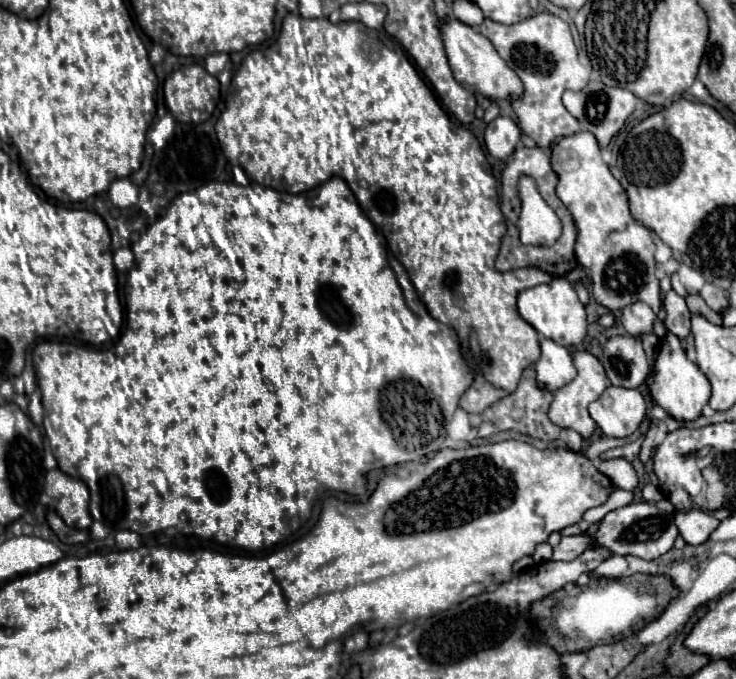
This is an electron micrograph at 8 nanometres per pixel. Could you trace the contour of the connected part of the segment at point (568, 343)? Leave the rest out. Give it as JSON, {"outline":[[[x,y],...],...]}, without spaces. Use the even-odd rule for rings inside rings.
{"outline":[[[559,277],[553,279],[547,285],[535,285],[531,289],[525,289],[519,293],[517,299],[517,309],[519,315],[537,329],[537,333],[545,335],[547,339],[553,339],[555,343],[563,345],[563,347],[573,347],[579,345],[587,333],[587,314],[583,303],[577,297],[577,291],[573,289],[573,285]]]}

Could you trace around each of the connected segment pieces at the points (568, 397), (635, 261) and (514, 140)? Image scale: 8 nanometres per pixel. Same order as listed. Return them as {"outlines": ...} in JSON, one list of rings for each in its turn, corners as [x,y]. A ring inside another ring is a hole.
{"outlines":[[[[575,351],[575,353],[573,353],[573,363],[575,363],[575,369],[577,369],[577,377],[575,377],[571,383],[563,385],[559,391],[553,393],[553,403],[551,403],[551,407],[549,407],[549,419],[551,419],[555,425],[559,425],[559,427],[563,427],[563,429],[573,429],[573,431],[577,431],[581,437],[587,439],[587,437],[591,437],[593,431],[595,431],[595,421],[589,417],[587,405],[589,405],[591,401],[599,399],[599,395],[607,389],[609,379],[607,379],[607,375],[605,375],[605,371],[603,371],[601,361],[599,361],[595,355],[591,355],[589,351]]],[[[579,131],[563,137],[553,147],[551,167],[559,177],[557,197],[565,203],[579,227],[575,257],[585,269],[591,271],[595,301],[611,311],[623,309],[635,301],[643,301],[655,313],[659,313],[661,291],[655,277],[655,245],[651,231],[631,217],[627,193],[601,159],[601,147],[595,135],[589,131]]],[[[495,117],[485,129],[485,145],[495,159],[509,157],[519,143],[519,127],[511,117]]]]}

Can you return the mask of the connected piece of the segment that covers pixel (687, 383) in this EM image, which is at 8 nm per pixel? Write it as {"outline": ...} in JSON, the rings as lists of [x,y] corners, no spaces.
{"outline":[[[671,333],[661,341],[655,369],[647,377],[645,385],[647,385],[651,401],[657,403],[659,407],[663,407],[675,421],[695,421],[711,399],[711,385],[709,385],[707,377],[699,371],[699,367],[695,363],[691,363],[685,357],[685,349],[681,347],[679,337],[671,335]]]}

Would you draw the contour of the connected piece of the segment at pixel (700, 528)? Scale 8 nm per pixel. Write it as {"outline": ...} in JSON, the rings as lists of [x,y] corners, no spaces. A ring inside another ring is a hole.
{"outline":[[[691,509],[687,513],[677,513],[675,525],[677,525],[681,537],[685,539],[685,543],[699,545],[699,543],[705,543],[709,539],[709,535],[717,529],[719,521],[705,511]]]}

